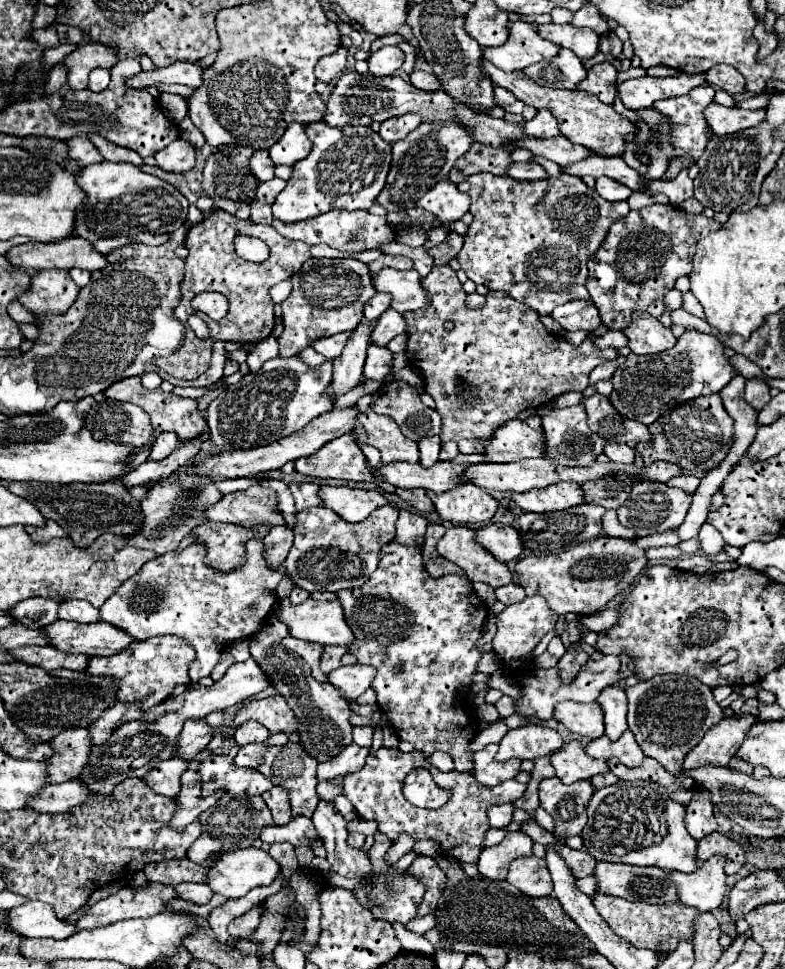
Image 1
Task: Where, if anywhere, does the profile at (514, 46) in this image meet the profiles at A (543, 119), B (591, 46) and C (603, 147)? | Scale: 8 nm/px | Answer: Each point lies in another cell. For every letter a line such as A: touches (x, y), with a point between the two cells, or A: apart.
A: apart
B: touches (547, 39)
C: touches (499, 67)

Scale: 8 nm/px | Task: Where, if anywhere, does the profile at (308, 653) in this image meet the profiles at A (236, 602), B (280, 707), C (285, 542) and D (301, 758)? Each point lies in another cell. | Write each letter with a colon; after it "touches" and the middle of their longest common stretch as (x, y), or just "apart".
A: apart
B: apart
C: apart
D: apart

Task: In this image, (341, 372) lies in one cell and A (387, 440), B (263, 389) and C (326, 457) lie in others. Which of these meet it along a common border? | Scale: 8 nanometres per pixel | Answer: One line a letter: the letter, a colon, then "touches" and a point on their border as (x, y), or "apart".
A: apart
B: touches (328, 383)
C: apart

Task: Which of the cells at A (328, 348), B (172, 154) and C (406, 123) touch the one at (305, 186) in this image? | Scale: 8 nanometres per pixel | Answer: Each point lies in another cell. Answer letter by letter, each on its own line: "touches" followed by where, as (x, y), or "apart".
A: apart
B: apart
C: touches (383, 138)

